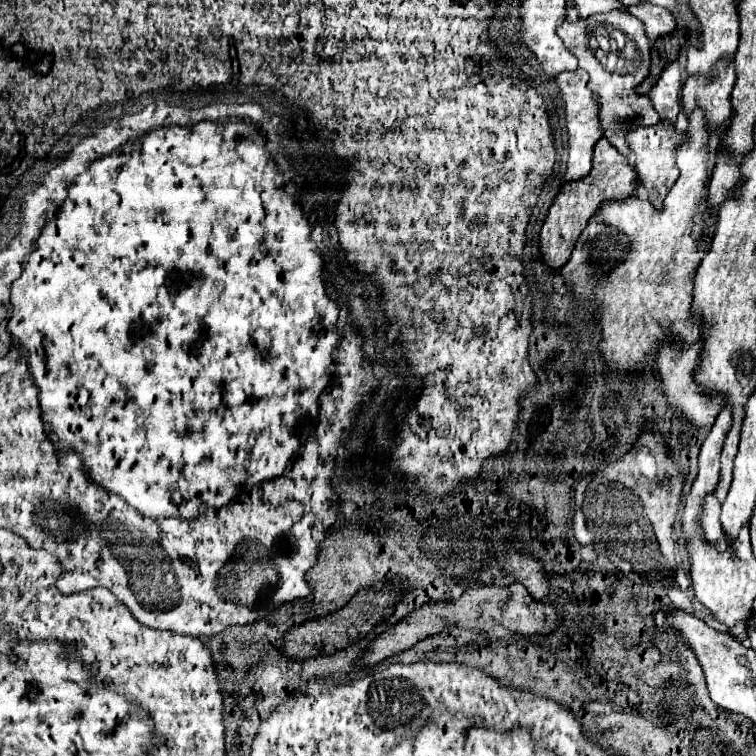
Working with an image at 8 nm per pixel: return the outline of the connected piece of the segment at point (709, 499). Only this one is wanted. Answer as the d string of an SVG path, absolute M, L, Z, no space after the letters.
M710 493L706 495L702 507L700 507L700 529L704 533L704 539L714 545L718 551L728 551L728 539L726 533L720 525L720 503L716 501L716 497Z

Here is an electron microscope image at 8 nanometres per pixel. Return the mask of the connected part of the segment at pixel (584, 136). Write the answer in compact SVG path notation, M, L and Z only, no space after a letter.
M582 69L566 71L556 77L556 87L560 91L564 111L566 111L566 129L568 129L568 163L566 173L562 177L562 183L572 183L582 177L586 177L592 169L592 149L596 141L602 137L602 129L598 125L598 103L592 99L592 93L586 87L588 75L582 73Z

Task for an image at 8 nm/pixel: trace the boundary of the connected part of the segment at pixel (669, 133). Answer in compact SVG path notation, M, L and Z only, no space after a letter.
M652 125L652 127L636 127L630 129L626 133L626 143L630 147L630 151L634 153L634 171L638 175L638 183L642 187L648 189L650 193L650 203L658 209L658 203L662 205L662 197L668 193L668 189L674 185L676 177L678 177L678 169L676 169L676 149L678 145L682 145L684 141L684 133L678 131L676 127L668 129L668 125Z

